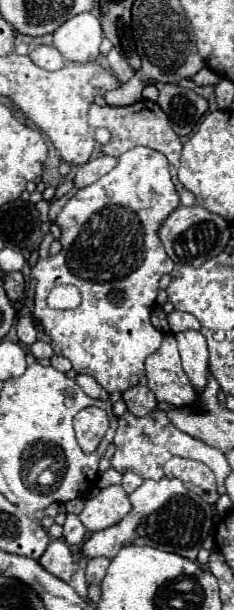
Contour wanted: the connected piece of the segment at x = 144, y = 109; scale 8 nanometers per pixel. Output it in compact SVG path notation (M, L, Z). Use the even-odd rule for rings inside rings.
M141 100L133 106L105 106L105 108L99 108L97 104L91 106L89 110L89 120L91 120L91 126L103 126L111 132L111 140L101 146L101 152L107 154L107 156L121 156L125 154L127 150L135 148L135 146L147 146L151 150L157 150L161 154L167 156L169 160L169 168L171 168L171 178L173 178L173 184L177 188L177 194L181 198L181 204L183 206L193 206L195 204L195 196L191 192L187 192L181 182L177 180L177 168L179 168L179 158L181 158L181 140L179 136L171 130L169 126L169 120L165 116L165 112L159 108L159 104L153 104L149 100Z

